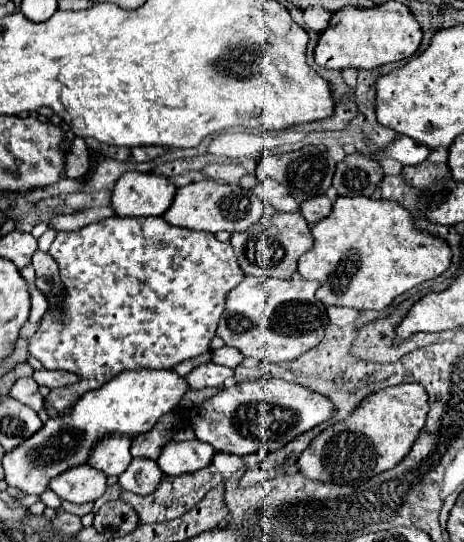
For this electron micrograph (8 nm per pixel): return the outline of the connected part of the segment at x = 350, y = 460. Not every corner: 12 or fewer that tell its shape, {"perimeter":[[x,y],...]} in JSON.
{"perimeter":[[421,384],[369,394],[299,456],[359,484],[397,466],[429,412]]}

